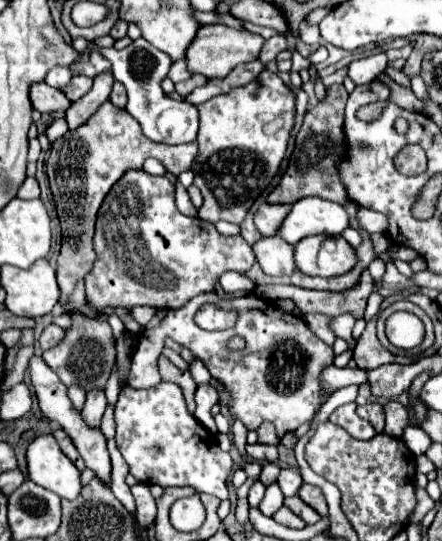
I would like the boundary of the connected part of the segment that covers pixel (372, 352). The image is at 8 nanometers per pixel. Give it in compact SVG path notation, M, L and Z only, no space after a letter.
M370 320L366 324L362 338L358 340L358 344L354 348L354 362L358 364L358 368L370 370L370 368L378 368L384 364L410 364L414 360L390 354L376 338L376 320Z

